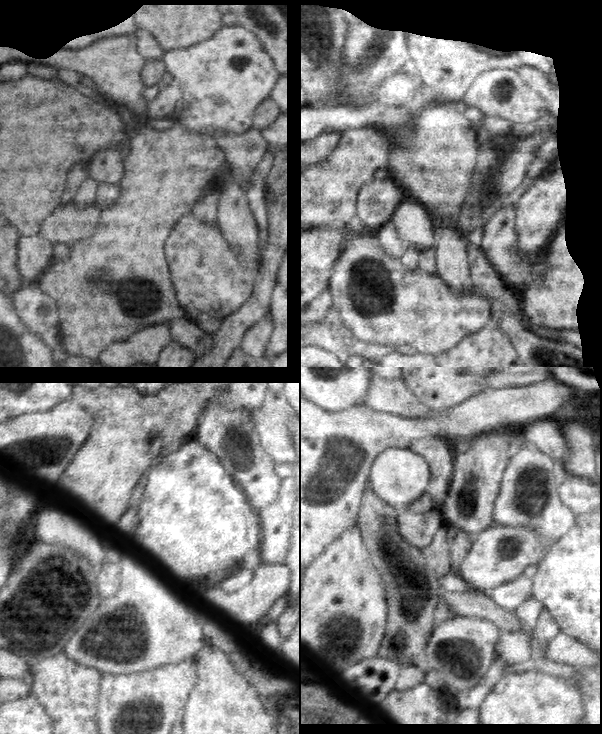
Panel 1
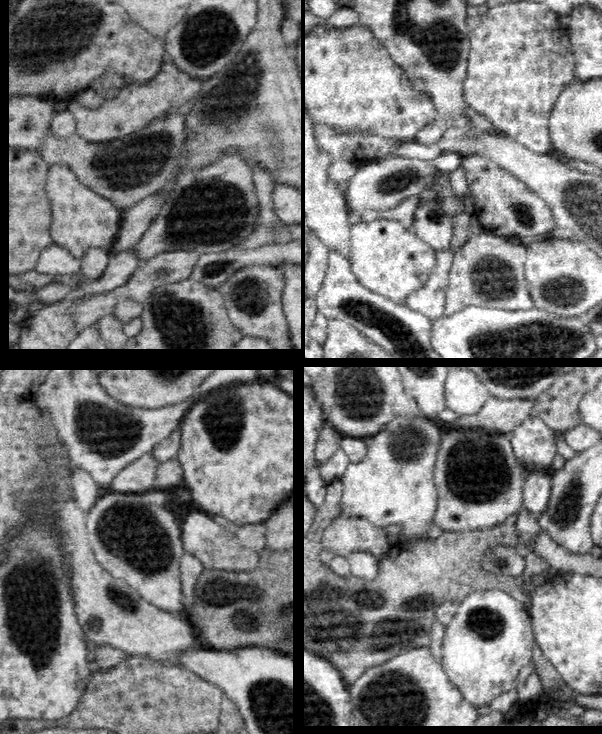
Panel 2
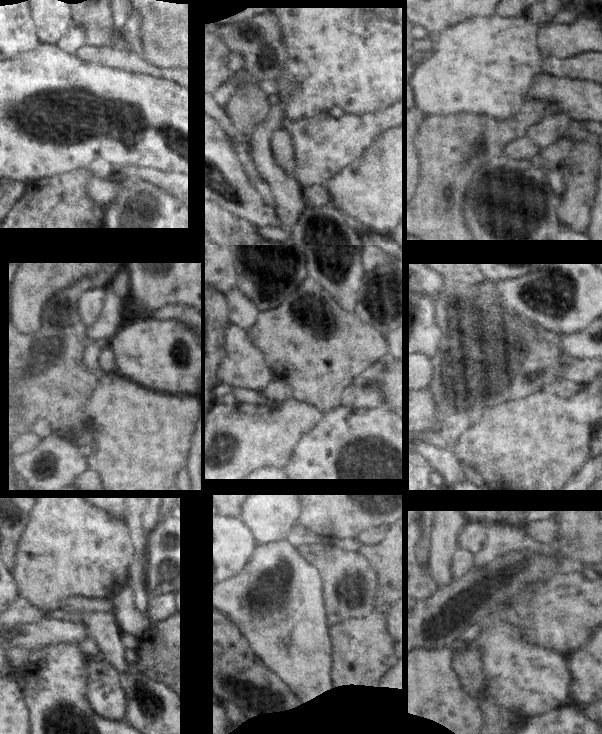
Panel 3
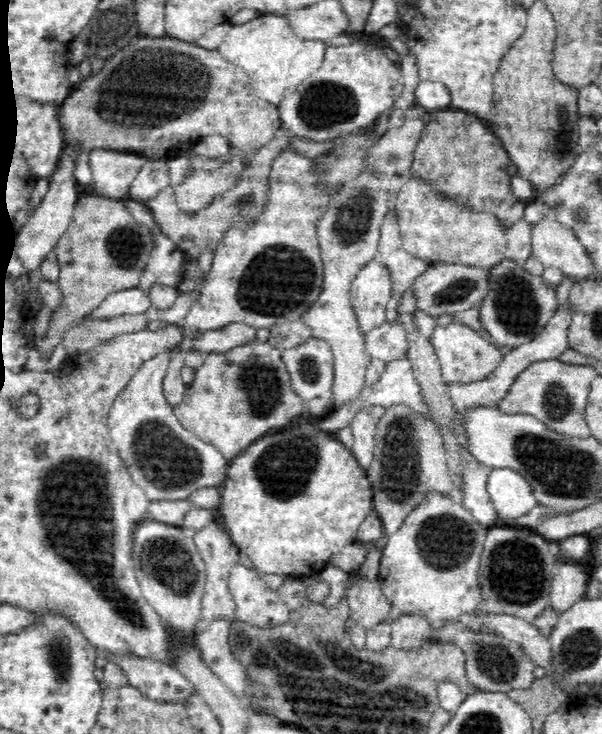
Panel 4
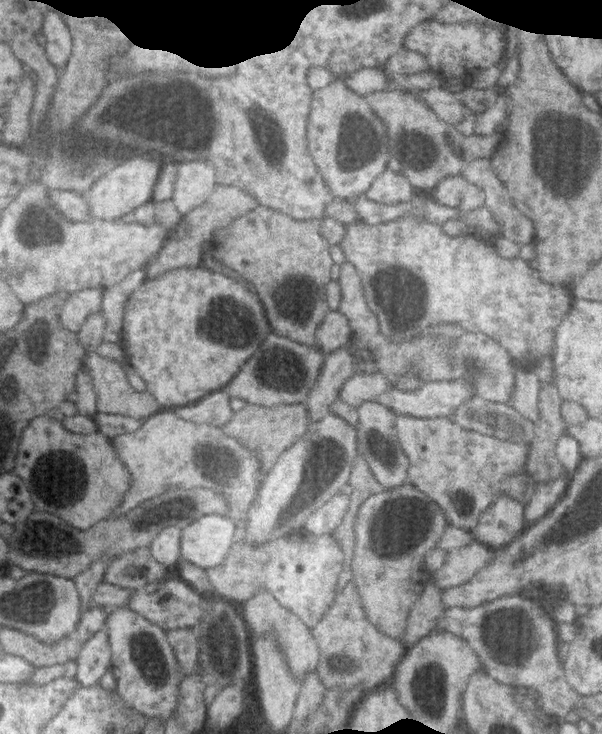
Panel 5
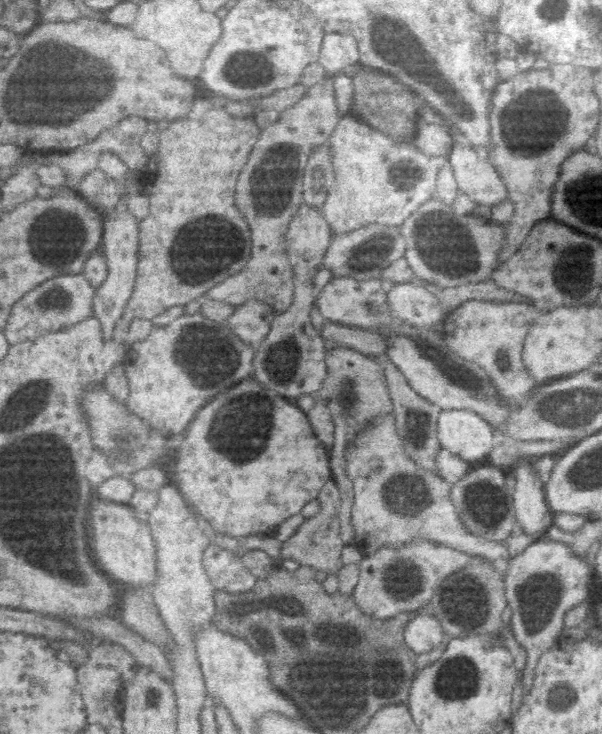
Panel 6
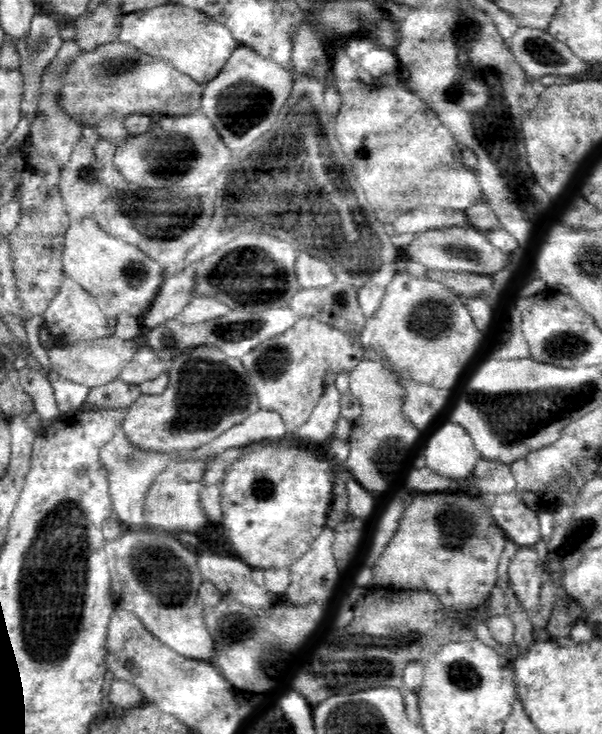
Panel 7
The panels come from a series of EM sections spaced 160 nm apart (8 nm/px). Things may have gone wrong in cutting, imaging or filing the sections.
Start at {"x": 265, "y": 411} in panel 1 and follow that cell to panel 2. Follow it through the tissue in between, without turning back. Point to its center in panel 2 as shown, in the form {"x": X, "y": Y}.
{"x": 361, "y": 391}

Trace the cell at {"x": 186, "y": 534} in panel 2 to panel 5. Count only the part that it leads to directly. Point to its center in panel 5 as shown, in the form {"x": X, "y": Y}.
{"x": 85, "y": 302}

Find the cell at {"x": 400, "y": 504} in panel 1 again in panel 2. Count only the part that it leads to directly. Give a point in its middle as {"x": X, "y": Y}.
{"x": 464, "y": 392}

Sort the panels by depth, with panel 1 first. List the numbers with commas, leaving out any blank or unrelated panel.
1, 5, 6, 4, 2, 7, 3

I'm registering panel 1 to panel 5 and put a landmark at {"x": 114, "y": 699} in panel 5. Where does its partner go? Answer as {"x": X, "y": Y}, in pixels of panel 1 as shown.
{"x": 570, "y": 571}

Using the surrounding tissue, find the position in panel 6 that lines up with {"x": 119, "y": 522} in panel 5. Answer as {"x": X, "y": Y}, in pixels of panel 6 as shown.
{"x": 441, "y": 514}

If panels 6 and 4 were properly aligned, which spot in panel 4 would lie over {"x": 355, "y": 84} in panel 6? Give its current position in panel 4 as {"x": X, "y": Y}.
{"x": 436, "y": 126}

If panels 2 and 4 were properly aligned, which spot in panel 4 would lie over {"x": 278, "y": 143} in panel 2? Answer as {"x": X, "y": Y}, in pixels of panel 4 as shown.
{"x": 369, "y": 233}

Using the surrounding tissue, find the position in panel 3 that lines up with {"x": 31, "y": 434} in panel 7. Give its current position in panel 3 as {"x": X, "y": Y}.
{"x": 217, "y": 106}

